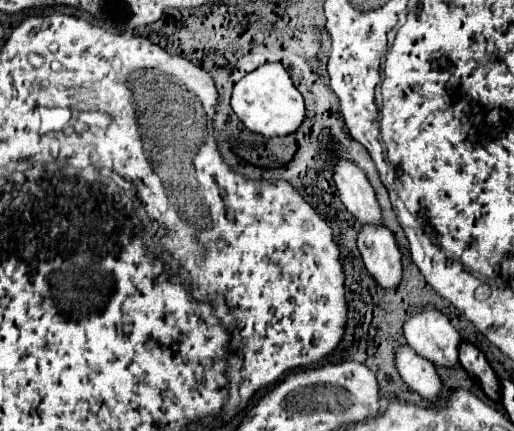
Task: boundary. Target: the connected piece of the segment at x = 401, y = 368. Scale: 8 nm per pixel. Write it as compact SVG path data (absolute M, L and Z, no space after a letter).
M400 345L394 349L394 363L408 387L418 391L428 401L438 399L442 383L434 365L428 359L416 355L410 345Z

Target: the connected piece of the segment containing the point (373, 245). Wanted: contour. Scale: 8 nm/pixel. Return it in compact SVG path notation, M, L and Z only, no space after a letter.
M364 223L358 229L356 245L364 259L366 269L372 273L376 283L384 289L398 287L402 279L402 265L400 265L400 249L390 229L384 225L368 225Z

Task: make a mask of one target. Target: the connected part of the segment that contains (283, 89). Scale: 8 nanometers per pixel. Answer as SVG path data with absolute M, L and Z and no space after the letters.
M266 63L244 75L232 89L232 111L254 133L264 137L282 137L294 133L304 121L304 99L292 85L288 71L280 63Z

